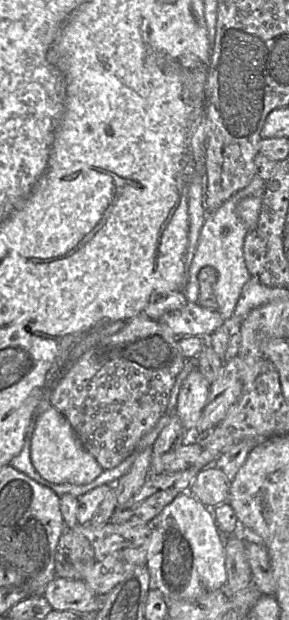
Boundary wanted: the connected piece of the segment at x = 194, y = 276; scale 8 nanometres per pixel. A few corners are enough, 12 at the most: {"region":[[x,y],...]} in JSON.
{"region":[[258,176],[200,231],[183,291],[188,302],[233,315],[252,277],[240,200],[262,197]]}

